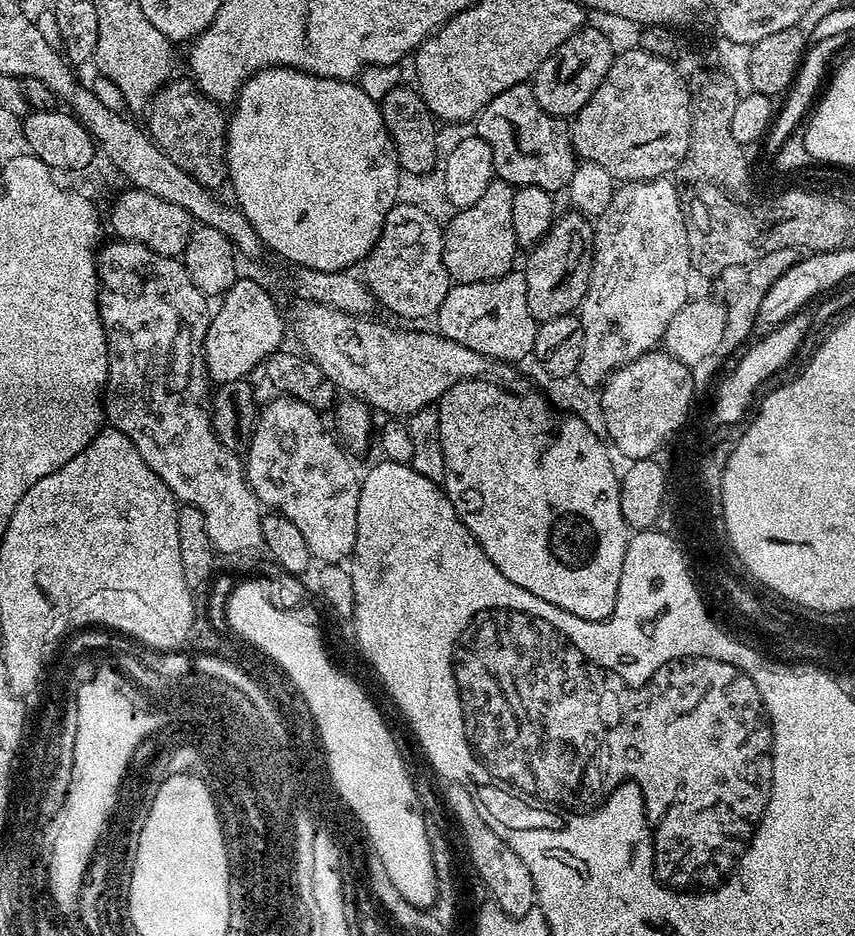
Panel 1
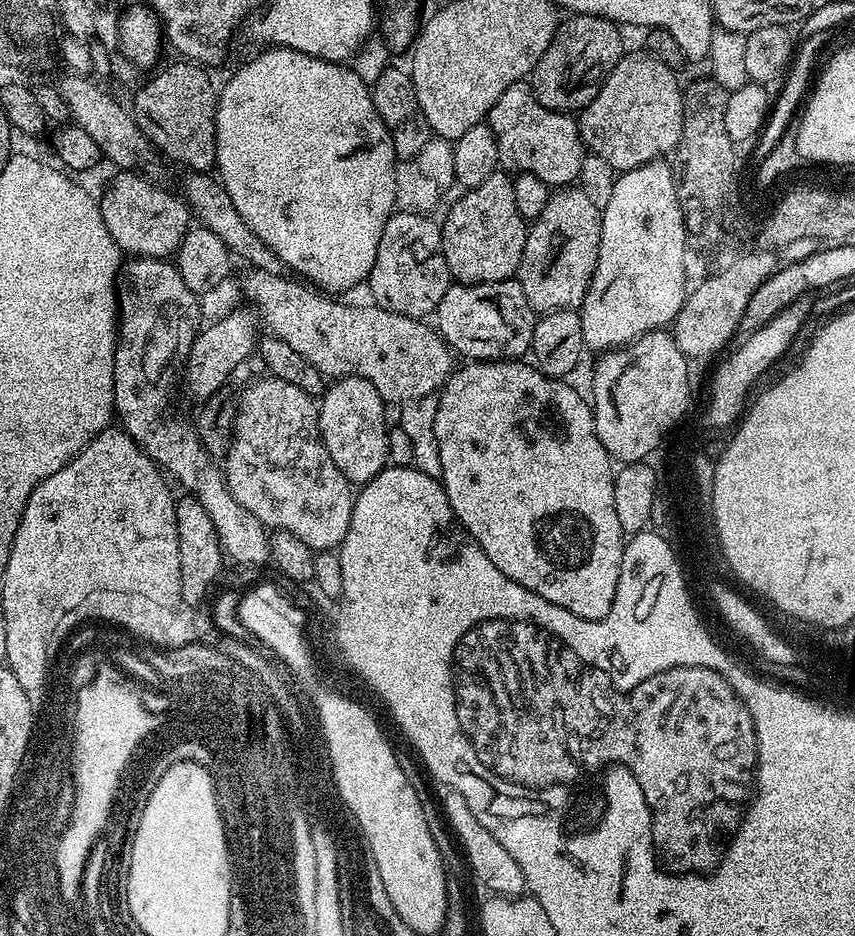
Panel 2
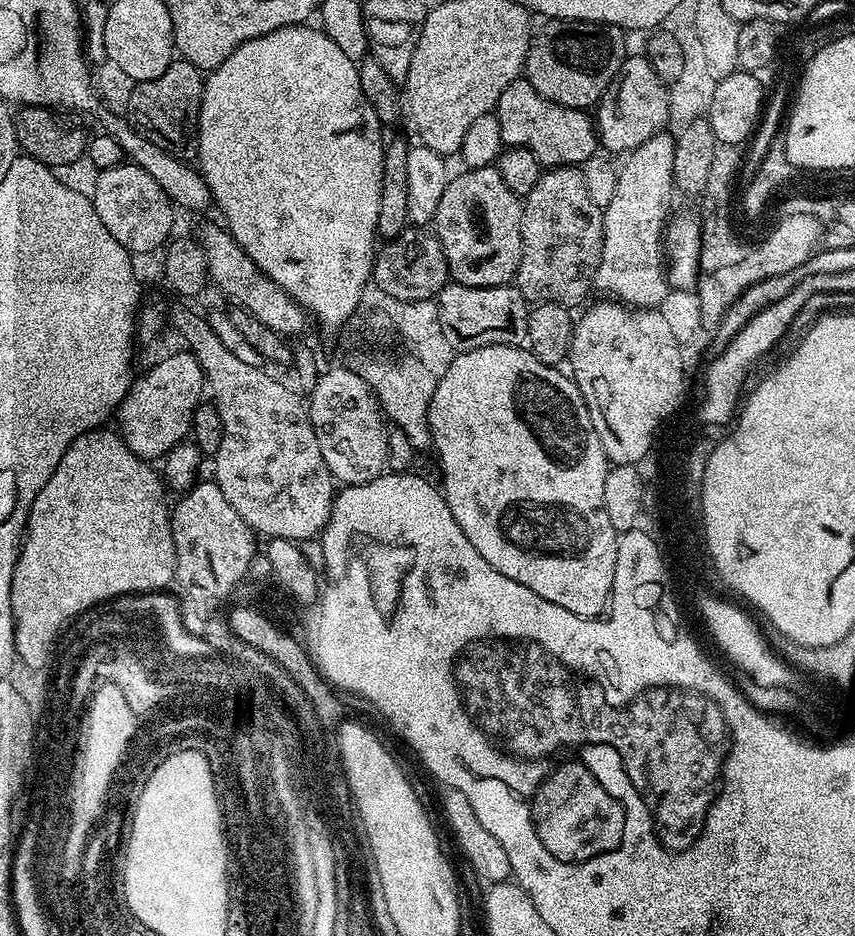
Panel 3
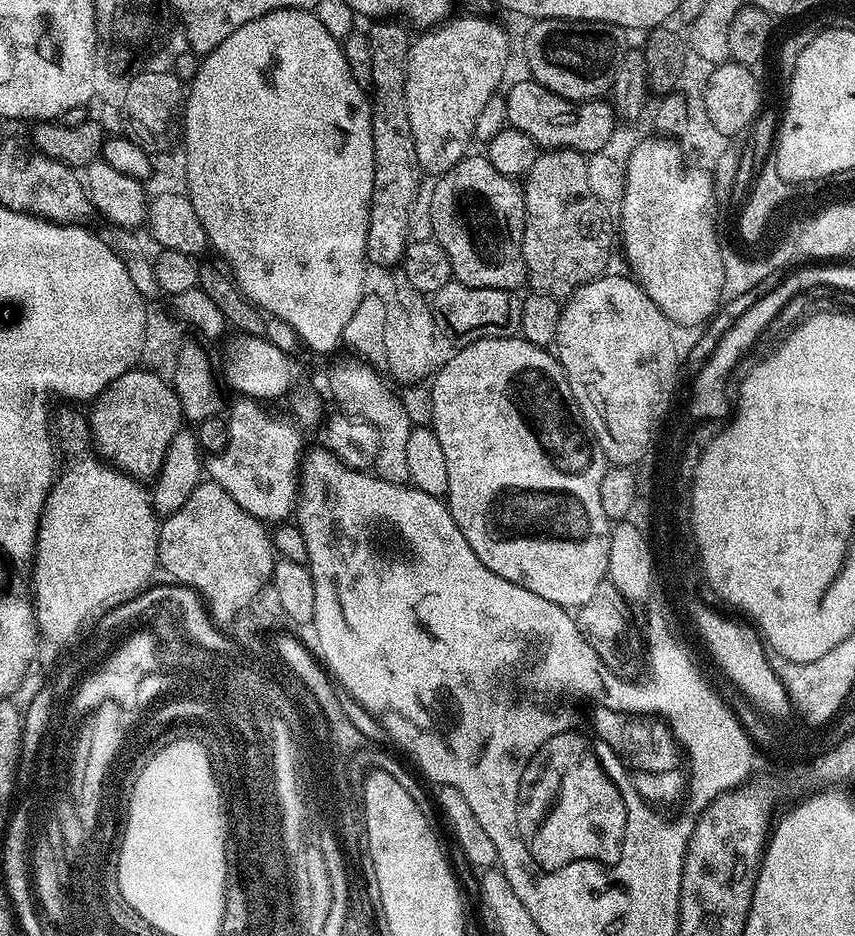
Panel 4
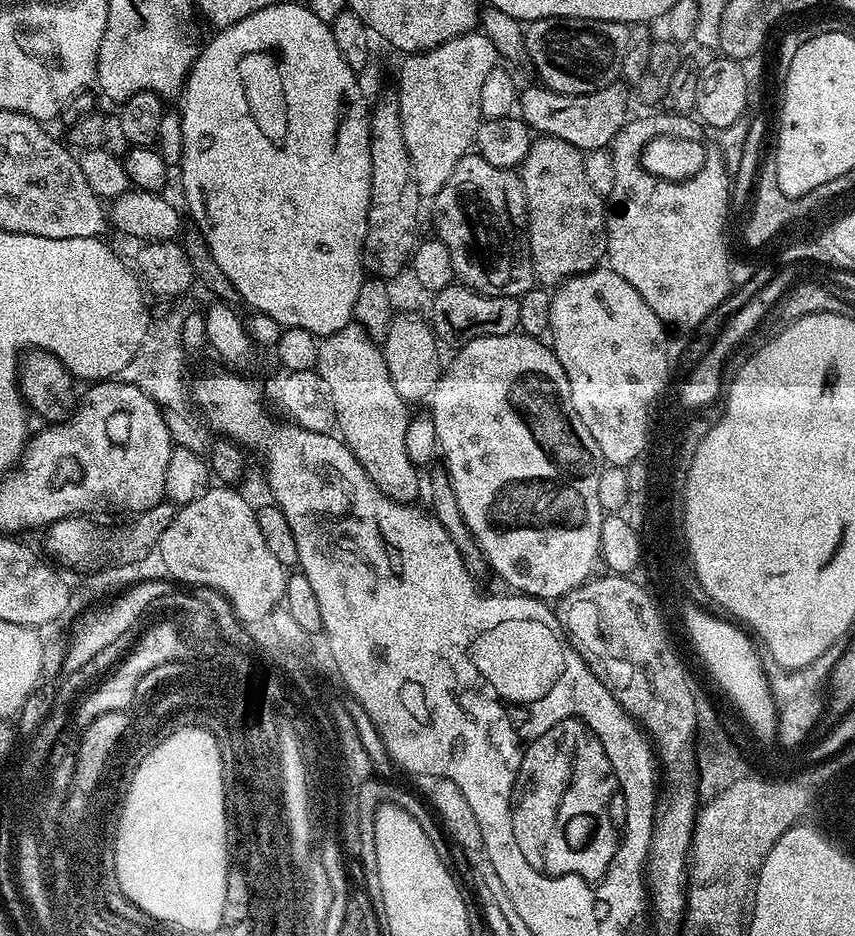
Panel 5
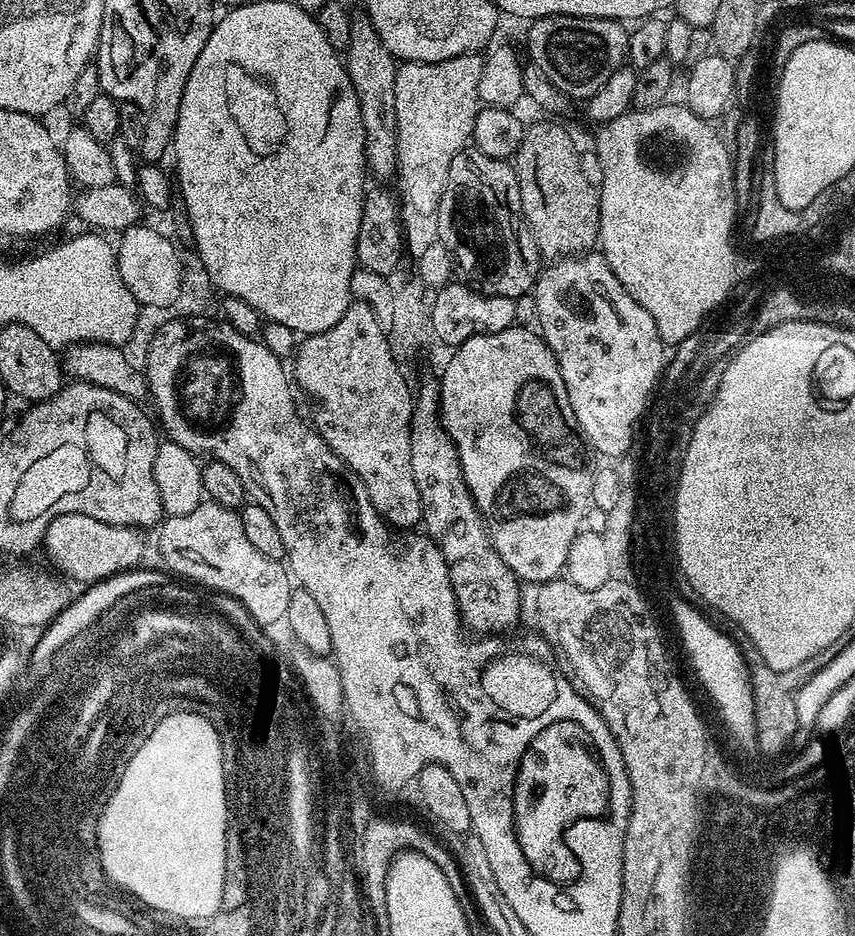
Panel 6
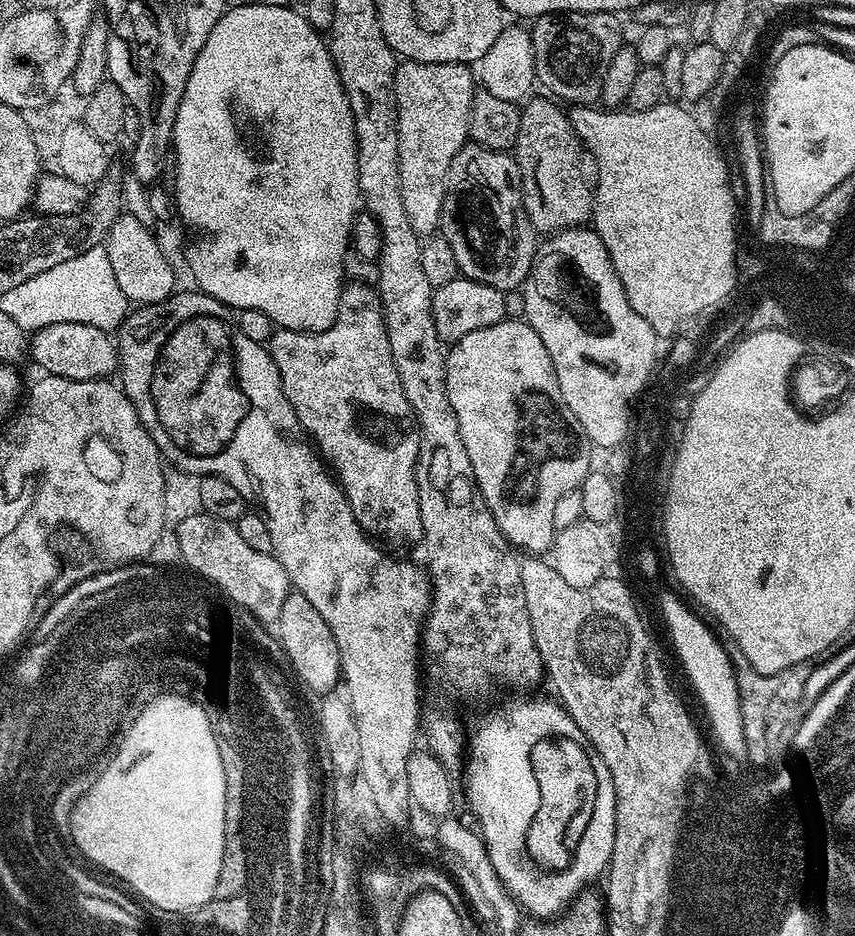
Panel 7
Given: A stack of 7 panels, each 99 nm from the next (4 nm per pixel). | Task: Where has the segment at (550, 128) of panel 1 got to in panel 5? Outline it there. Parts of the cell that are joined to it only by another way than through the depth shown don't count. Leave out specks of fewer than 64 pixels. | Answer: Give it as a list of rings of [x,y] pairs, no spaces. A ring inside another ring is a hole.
[[[623,83],[607,84],[602,90],[594,90],[581,96],[567,96],[551,88],[537,86],[519,93],[518,115],[528,123],[533,133],[562,138],[570,146],[585,153],[604,150],[615,140],[630,119],[628,113],[628,92]]]

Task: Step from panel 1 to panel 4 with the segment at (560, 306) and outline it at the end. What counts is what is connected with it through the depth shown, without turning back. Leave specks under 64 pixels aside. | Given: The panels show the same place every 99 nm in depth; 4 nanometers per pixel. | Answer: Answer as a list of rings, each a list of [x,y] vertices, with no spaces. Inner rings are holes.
[[[554,148],[544,150],[539,153],[530,166],[527,176],[522,180],[522,191],[524,194],[524,237],[522,238],[522,258],[528,271],[526,284],[533,293],[550,295],[557,301],[563,301],[565,298],[577,292],[581,286],[590,283],[591,280],[597,280],[599,276],[605,275],[608,264],[608,255],[612,252],[612,230],[614,234],[614,220],[608,217],[609,209],[598,198],[594,198],[594,190],[590,190],[590,182],[586,179],[586,166],[588,165],[588,156],[582,152],[575,152],[573,148]]]

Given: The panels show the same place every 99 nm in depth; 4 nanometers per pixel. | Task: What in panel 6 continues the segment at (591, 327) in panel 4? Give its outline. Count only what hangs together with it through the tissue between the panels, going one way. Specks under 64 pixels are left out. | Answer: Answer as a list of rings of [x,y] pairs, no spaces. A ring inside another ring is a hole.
[[[599,251],[585,252],[575,258],[560,258],[549,264],[552,265],[549,268],[547,265],[536,279],[534,289],[537,304],[535,323],[539,335],[544,337],[562,370],[562,382],[566,382],[566,394],[570,398],[570,406],[574,406],[574,418],[578,418],[580,432],[588,431],[588,436],[604,452],[623,452],[631,436],[632,420],[640,412],[652,380],[664,371],[664,339],[658,334],[654,318],[650,318],[650,314],[646,314],[646,310],[630,298],[628,291],[617,287],[616,300],[610,293],[604,292],[604,280],[611,281],[613,274]]]

